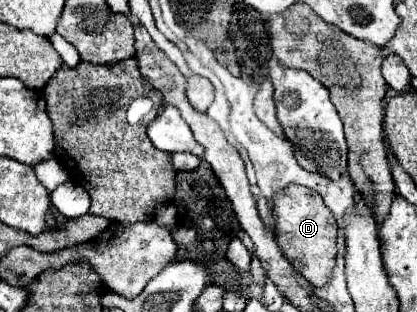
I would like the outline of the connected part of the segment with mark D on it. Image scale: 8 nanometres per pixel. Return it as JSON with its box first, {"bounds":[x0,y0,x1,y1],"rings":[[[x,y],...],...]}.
{"bounds":[273,184,337,286],"rings":[[[289,184],[273,194],[273,218],[275,218],[275,238],[285,258],[293,264],[293,268],[303,274],[311,284],[323,286],[335,264],[335,238],[337,238],[337,222],[333,214],[323,204],[321,196],[301,184]]]}

